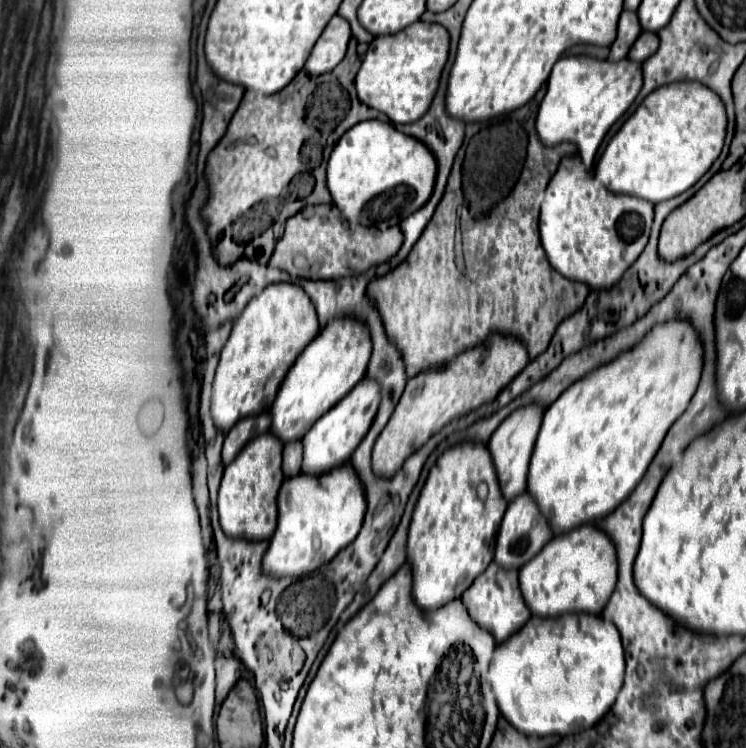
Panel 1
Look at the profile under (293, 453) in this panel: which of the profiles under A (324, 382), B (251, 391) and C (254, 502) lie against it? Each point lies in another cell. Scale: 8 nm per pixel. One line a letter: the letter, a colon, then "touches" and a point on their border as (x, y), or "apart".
A: touches (291, 441)
B: apart
C: touches (281, 463)

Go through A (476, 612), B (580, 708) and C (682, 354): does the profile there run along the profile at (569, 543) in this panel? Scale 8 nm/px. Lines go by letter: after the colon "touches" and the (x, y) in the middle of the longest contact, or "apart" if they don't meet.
A: touches (522, 594)
B: touches (566, 613)
C: touches (575, 527)

